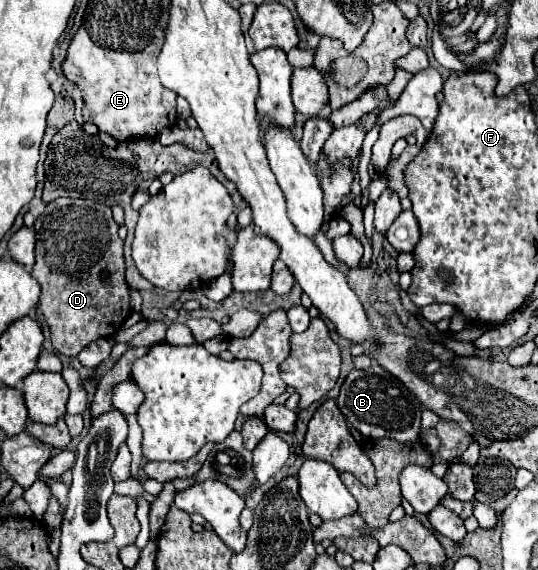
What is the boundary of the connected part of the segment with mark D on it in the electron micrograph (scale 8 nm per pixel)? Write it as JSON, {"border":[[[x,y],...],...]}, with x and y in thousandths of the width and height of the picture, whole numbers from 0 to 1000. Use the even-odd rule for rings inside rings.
{"border":[[[110,346],[84,363],[61,395],[69,409],[65,465],[58,482],[76,500],[72,546],[80,549],[91,577],[99,609],[117,623],[147,623],[165,602],[180,595],[203,595],[243,553],[240,500],[232,493],[232,454],[229,454],[229,419],[217,412],[221,395],[210,388],[206,367],[180,353],[162,349],[121,349]],[[203,472],[203,496],[184,489],[184,475]]]}

